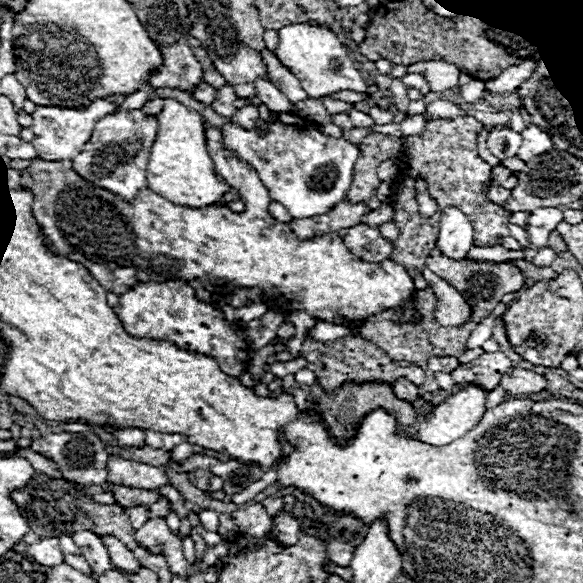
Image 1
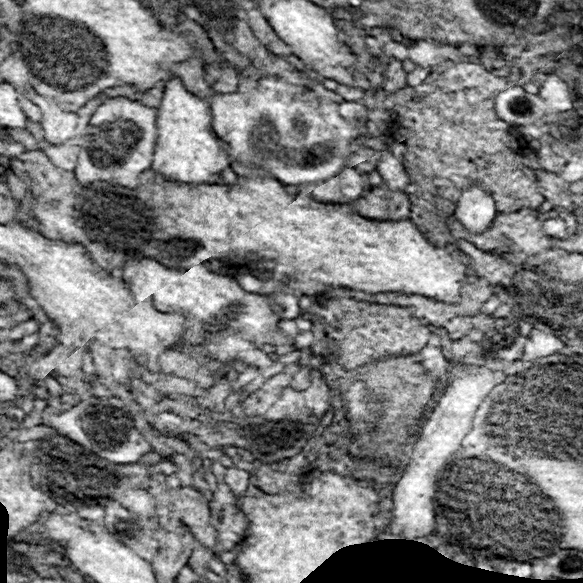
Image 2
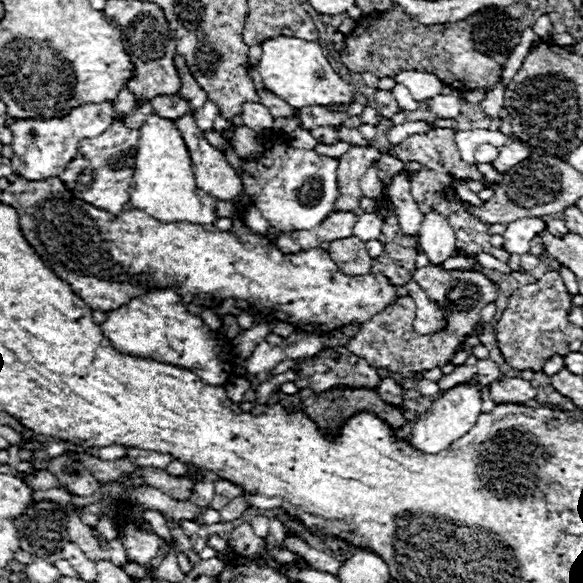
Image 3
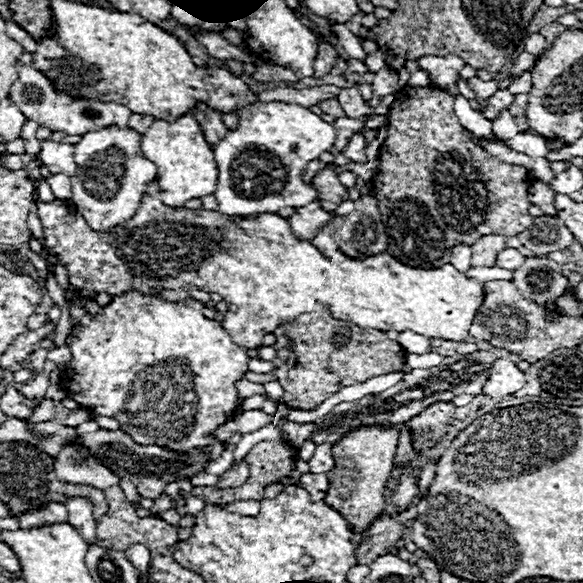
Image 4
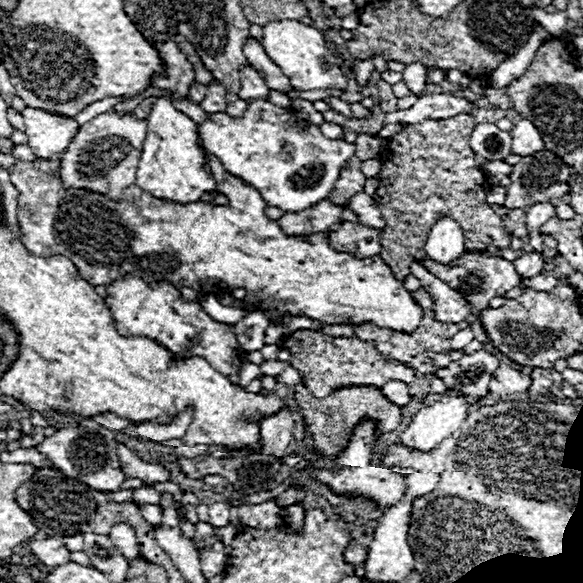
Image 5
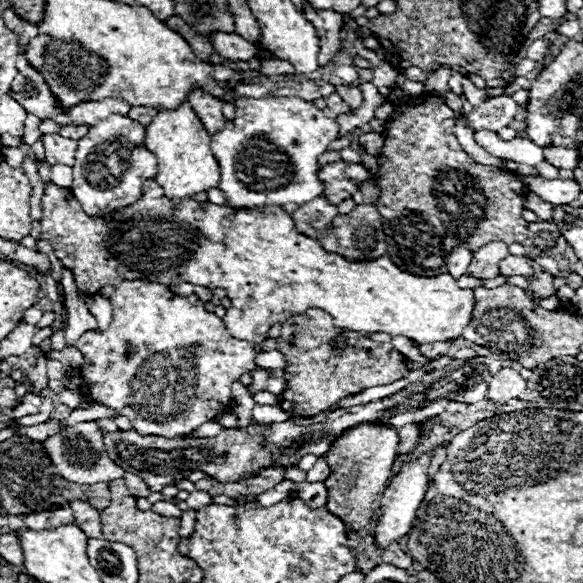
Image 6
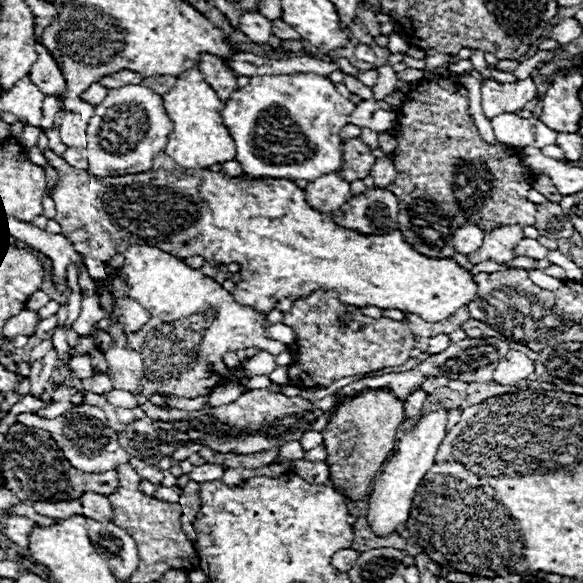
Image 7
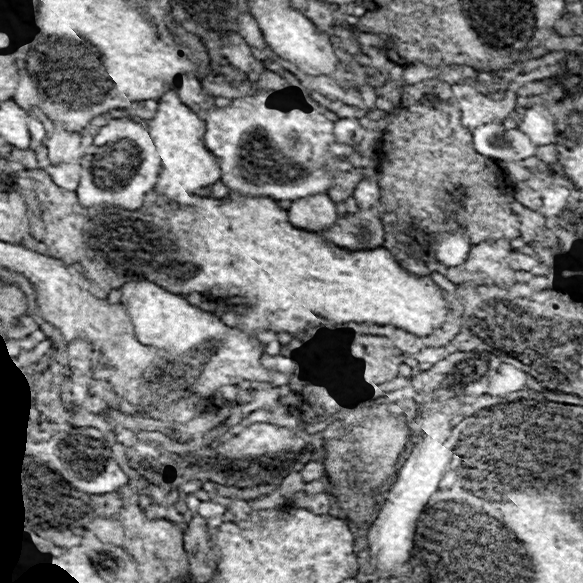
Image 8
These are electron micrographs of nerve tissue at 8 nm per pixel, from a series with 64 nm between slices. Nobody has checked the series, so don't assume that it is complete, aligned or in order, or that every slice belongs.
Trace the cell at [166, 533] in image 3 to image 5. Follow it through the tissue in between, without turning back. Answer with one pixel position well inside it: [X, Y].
[145, 496]

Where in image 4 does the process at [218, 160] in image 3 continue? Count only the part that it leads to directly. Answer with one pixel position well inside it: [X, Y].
[268, 277]

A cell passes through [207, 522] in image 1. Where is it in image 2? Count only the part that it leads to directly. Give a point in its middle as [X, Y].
[237, 480]

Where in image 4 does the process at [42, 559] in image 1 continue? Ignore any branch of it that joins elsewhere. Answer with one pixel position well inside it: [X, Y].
[0, 554]

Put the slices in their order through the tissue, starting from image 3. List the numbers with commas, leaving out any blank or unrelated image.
3, 1, 5, 2, 8, 7, 6, 4

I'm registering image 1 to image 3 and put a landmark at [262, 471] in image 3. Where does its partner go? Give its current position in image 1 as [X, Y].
[274, 458]

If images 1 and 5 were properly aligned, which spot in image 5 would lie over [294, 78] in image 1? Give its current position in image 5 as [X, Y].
[283, 77]

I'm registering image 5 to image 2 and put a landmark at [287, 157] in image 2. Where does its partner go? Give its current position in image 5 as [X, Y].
[273, 178]

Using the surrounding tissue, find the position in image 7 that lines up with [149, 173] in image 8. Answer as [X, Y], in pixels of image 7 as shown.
[157, 137]

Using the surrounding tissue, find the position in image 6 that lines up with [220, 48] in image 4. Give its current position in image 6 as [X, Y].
[222, 41]

